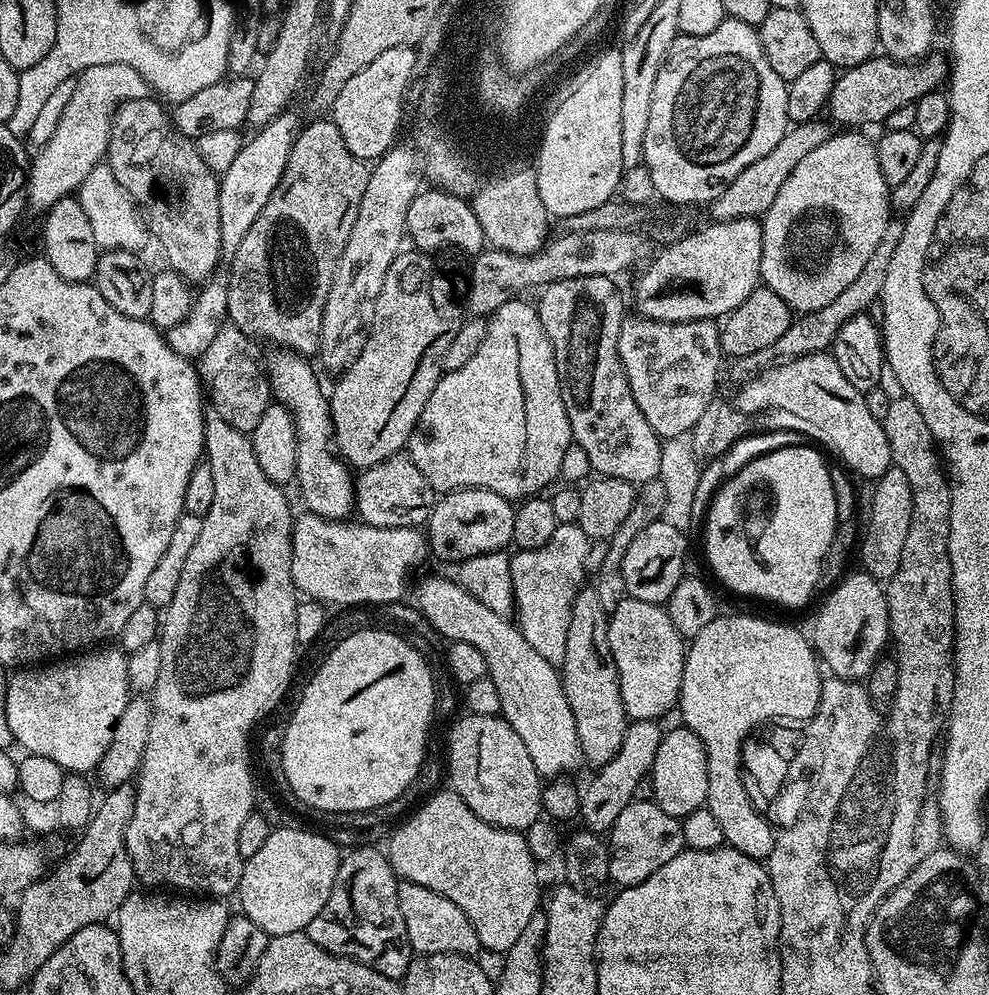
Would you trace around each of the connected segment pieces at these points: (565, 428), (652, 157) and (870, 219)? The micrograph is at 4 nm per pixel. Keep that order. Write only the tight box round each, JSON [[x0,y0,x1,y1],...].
[[406,298,573,502],[642,18,790,206],[760,130,890,314]]

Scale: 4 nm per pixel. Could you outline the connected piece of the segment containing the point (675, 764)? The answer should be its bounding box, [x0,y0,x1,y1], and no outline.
[650,726,710,818]

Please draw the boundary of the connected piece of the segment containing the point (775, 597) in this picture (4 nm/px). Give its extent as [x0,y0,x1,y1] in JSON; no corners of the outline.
[704,446,836,608]

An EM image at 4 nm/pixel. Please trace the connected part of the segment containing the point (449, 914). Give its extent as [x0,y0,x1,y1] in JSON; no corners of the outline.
[398,880,481,957]

